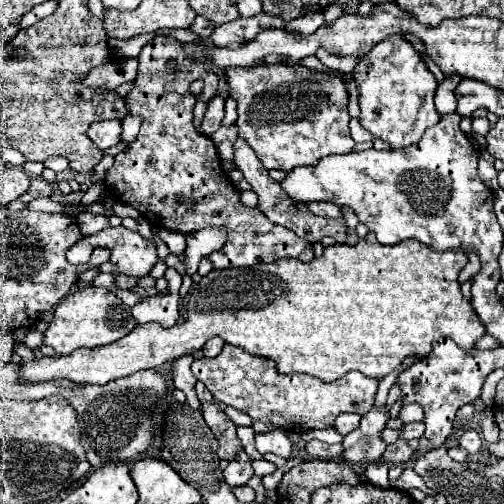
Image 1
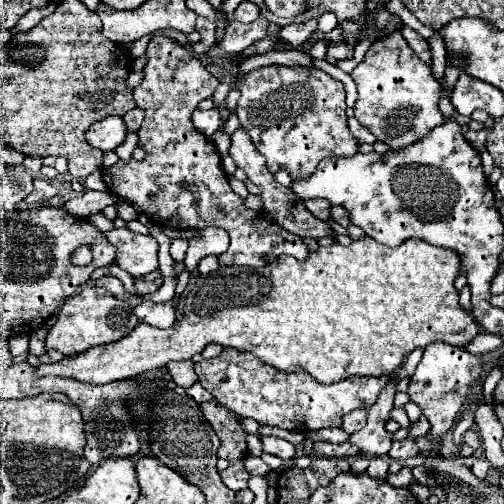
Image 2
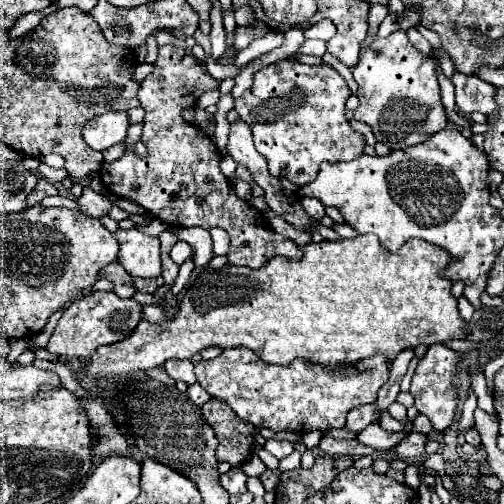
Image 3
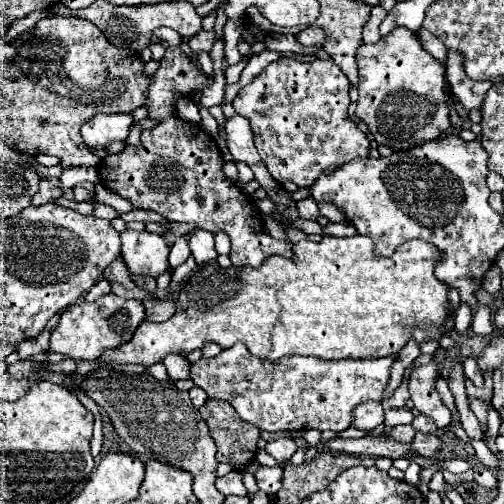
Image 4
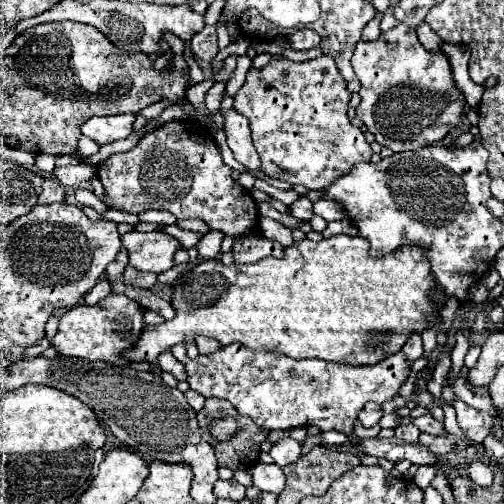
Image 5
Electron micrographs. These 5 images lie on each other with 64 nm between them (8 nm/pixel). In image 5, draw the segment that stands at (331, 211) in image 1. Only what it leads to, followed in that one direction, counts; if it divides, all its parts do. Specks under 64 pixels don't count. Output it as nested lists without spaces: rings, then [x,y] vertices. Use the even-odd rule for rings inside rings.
[[[306,196],[298,198],[296,202],[292,202],[292,204],[288,206],[288,210],[290,210],[290,214],[292,214],[294,218],[300,218],[300,220],[310,220],[310,218],[314,216],[314,212],[312,212],[312,202],[310,202]]]

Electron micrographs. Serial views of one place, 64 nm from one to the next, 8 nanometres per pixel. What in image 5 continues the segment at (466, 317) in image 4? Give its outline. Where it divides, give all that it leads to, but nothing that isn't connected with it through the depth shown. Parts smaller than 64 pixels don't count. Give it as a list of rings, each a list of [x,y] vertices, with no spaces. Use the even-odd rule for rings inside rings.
[[[456,334],[456,344],[452,348],[452,370],[450,370],[450,386],[456,378],[456,374],[460,374],[460,368],[464,366],[464,356],[470,348],[470,340],[464,334]],[[456,398],[454,402],[454,410],[456,410],[456,418],[458,418],[458,424],[460,428],[464,430],[464,434],[482,444],[484,438],[490,434],[490,428],[492,428],[492,416],[486,414],[486,412],[478,412],[470,406],[466,406],[462,400]]]

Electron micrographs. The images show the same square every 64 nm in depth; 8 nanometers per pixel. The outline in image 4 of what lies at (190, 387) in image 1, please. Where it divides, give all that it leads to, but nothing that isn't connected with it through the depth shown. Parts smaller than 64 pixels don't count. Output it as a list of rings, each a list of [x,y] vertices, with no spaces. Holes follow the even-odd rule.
[[[170,354],[162,362],[164,362],[166,370],[168,370],[168,376],[172,376],[174,380],[186,380],[190,376],[190,362],[180,358],[178,354]]]

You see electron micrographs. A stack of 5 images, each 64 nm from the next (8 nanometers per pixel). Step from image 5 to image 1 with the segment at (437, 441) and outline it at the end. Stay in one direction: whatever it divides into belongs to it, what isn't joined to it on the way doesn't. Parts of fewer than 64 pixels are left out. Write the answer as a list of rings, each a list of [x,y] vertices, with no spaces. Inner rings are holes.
[[[398,440],[398,442],[394,442],[394,444],[390,444],[386,448],[382,460],[386,464],[406,464],[406,462],[410,462],[410,458],[412,458],[414,452],[416,450],[406,440]]]

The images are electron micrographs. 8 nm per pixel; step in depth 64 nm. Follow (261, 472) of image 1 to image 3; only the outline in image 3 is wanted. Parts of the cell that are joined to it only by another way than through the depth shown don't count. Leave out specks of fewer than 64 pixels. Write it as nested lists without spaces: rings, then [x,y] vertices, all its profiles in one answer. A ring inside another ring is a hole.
[[[254,454],[254,456],[248,460],[248,464],[242,466],[242,470],[246,472],[246,476],[260,476],[260,472],[264,472],[266,466],[264,466],[264,462]]]

